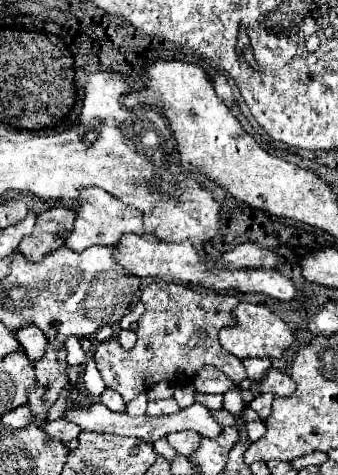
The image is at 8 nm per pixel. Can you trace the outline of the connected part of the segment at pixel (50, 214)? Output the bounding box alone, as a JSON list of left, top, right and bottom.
[18,207,76,261]

